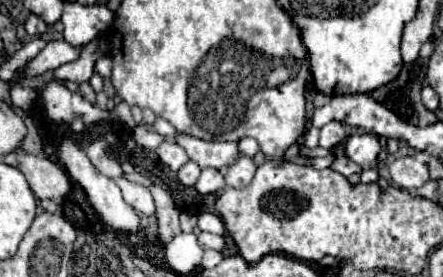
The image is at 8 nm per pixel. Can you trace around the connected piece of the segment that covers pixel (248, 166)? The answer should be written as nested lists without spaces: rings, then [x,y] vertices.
[[[240,157],[238,163],[234,163],[232,167],[228,167],[228,171],[224,173],[224,181],[226,181],[226,187],[234,187],[234,189],[242,189],[242,187],[248,187],[252,177],[256,173],[256,165],[250,157]]]

